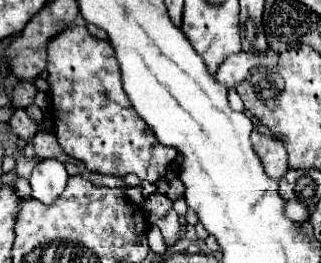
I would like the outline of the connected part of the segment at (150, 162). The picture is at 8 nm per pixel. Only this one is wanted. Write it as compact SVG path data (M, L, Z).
M67 27L59 35L55 35L47 45L47 83L51 87L51 105L53 105L53 121L55 121L55 137L67 155L83 161L89 171L125 177L127 173L135 173L139 179L149 183L159 183L165 179L169 165L175 161L177 151L173 147L165 147L157 141L149 125L137 115L133 109L123 83L121 69L115 57L115 51L109 41L93 37L87 27Z

